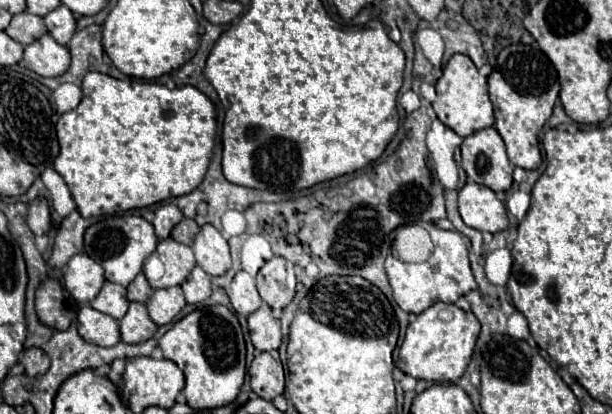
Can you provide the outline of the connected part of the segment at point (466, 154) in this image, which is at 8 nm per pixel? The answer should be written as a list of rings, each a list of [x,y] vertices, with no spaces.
[[[487,127],[465,137],[461,143],[461,155],[461,167],[471,181],[489,187],[495,193],[511,187],[513,165],[507,159],[503,139],[495,133],[495,127]]]

